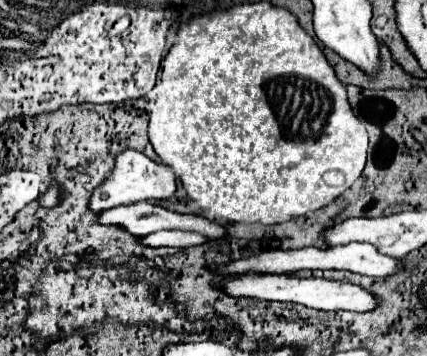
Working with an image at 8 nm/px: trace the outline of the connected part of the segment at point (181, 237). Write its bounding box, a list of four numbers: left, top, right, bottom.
[142,231,208,249]

